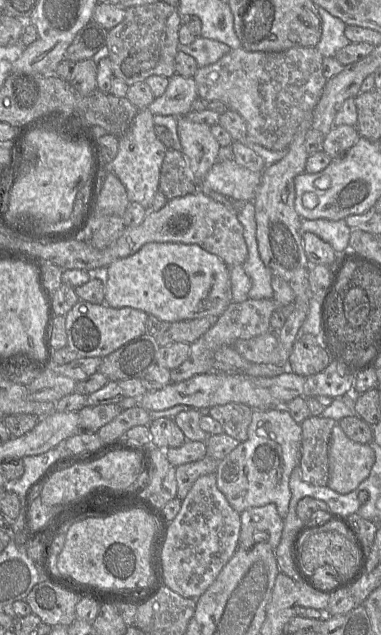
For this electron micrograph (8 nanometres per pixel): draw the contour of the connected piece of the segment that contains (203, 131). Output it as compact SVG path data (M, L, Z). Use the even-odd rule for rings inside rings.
M186 116L177 117L181 152L186 156L194 182L200 187L212 165L218 160L220 145L210 126L196 123Z

